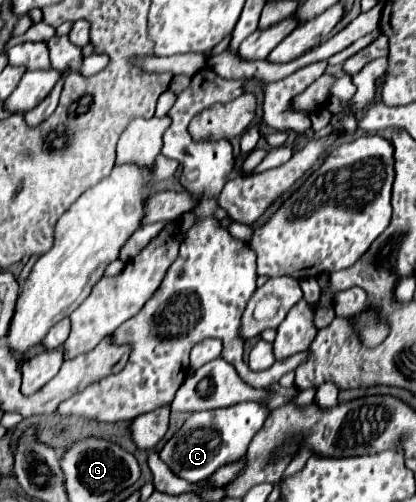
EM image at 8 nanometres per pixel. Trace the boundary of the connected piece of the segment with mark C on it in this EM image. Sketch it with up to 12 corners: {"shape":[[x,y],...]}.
{"shape":[[271,409],[193,413],[159,457],[189,483],[245,457]]}

